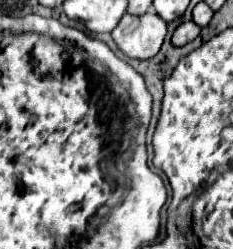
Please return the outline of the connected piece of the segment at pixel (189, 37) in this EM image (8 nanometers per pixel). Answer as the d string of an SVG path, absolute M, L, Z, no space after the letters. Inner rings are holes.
M184 22L180 24L174 34L172 34L172 44L174 46L184 46L188 42L192 42L196 36L200 34L200 28L194 24L194 22Z

